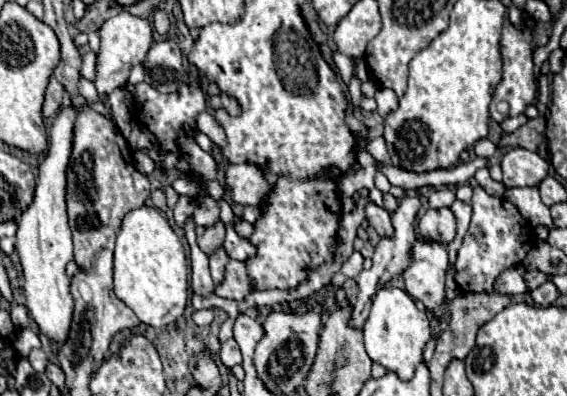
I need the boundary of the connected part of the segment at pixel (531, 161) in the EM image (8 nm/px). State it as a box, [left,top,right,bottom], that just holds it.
[501,147,549,187]

